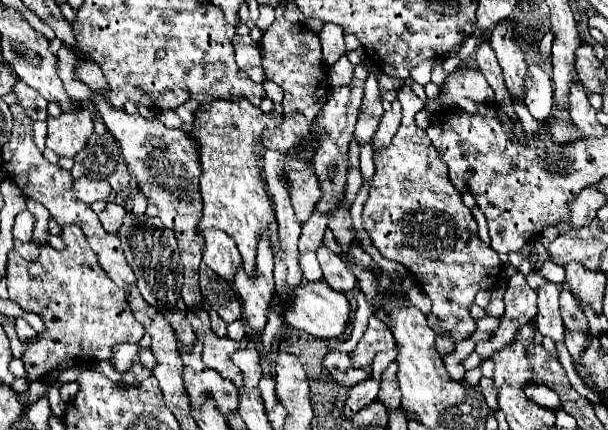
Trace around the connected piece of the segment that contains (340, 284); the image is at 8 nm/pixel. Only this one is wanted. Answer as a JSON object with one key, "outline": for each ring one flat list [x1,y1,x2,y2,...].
{"outline":[[321,245,317,249,317,257,319,257,319,265,323,269,323,279,331,289,347,293,357,285,357,277,351,273,351,269,347,269,347,265,341,261,341,257,335,255,331,249]]}

